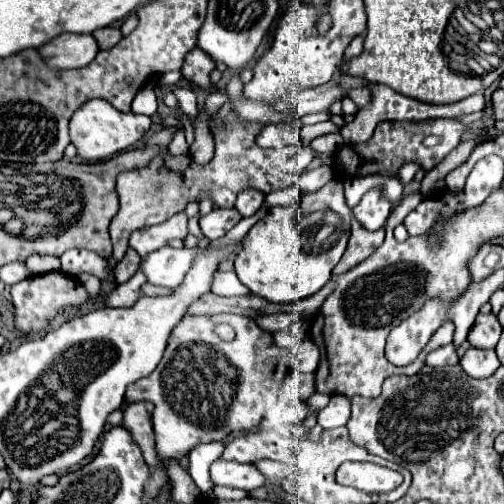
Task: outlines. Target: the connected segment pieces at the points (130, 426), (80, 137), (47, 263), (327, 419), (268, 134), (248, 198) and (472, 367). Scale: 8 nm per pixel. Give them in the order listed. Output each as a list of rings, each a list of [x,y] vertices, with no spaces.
[[[132,402],[124,410],[124,422],[122,426],[134,436],[134,440],[140,444],[144,460],[150,466],[156,466],[160,462],[160,456],[156,452],[156,440],[152,430],[152,404],[150,402]]]
[[[88,100],[82,104],[70,120],[70,138],[78,150],[78,156],[84,160],[104,160],[118,152],[130,150],[140,142],[146,132],[150,130],[150,116],[134,114],[134,112],[120,112],[106,100]]]
[[[34,254],[26,260],[25,264],[33,274],[44,274],[60,269],[59,257],[47,254]]]
[[[332,396],[328,406],[318,412],[318,424],[322,428],[338,428],[350,420],[350,400],[344,396]]]
[[[300,122],[268,124],[256,136],[260,148],[284,148],[288,144],[300,144]]]
[[[244,190],[238,194],[236,198],[236,204],[234,208],[246,218],[246,216],[252,216],[264,202],[264,194],[262,192],[256,192],[256,190]]]
[[[468,348],[466,354],[460,358],[460,366],[472,378],[486,378],[486,376],[492,376],[496,372],[500,362],[498,362],[498,356],[494,350]]]

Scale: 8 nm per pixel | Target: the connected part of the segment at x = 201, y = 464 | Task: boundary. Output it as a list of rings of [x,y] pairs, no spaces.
[[[208,442],[208,444],[198,444],[190,450],[190,476],[202,492],[212,490],[208,468],[214,460],[218,460],[218,456],[222,454],[222,448],[224,448],[224,442]]]

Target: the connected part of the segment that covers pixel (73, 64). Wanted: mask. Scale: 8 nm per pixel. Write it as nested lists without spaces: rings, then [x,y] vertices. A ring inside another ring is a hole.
[[[60,34],[40,48],[42,58],[48,66],[64,68],[82,68],[90,64],[98,54],[98,42],[92,34]]]

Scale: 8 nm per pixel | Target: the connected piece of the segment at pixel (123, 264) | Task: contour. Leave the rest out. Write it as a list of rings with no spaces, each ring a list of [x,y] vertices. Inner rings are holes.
[[[128,248],[126,256],[124,256],[124,258],[116,264],[116,268],[114,268],[114,278],[116,278],[116,282],[118,282],[118,284],[128,282],[128,280],[136,274],[140,262],[142,262],[142,258],[138,256],[138,252],[134,252],[132,248]]]

